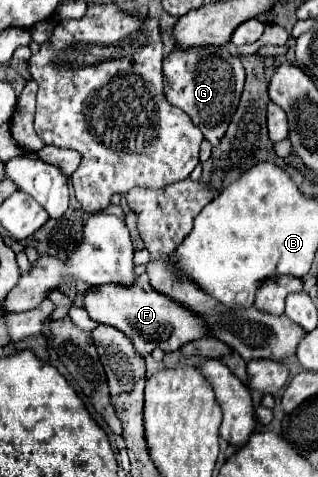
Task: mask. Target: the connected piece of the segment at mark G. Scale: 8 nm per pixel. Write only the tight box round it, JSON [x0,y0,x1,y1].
[164,46,244,148]

